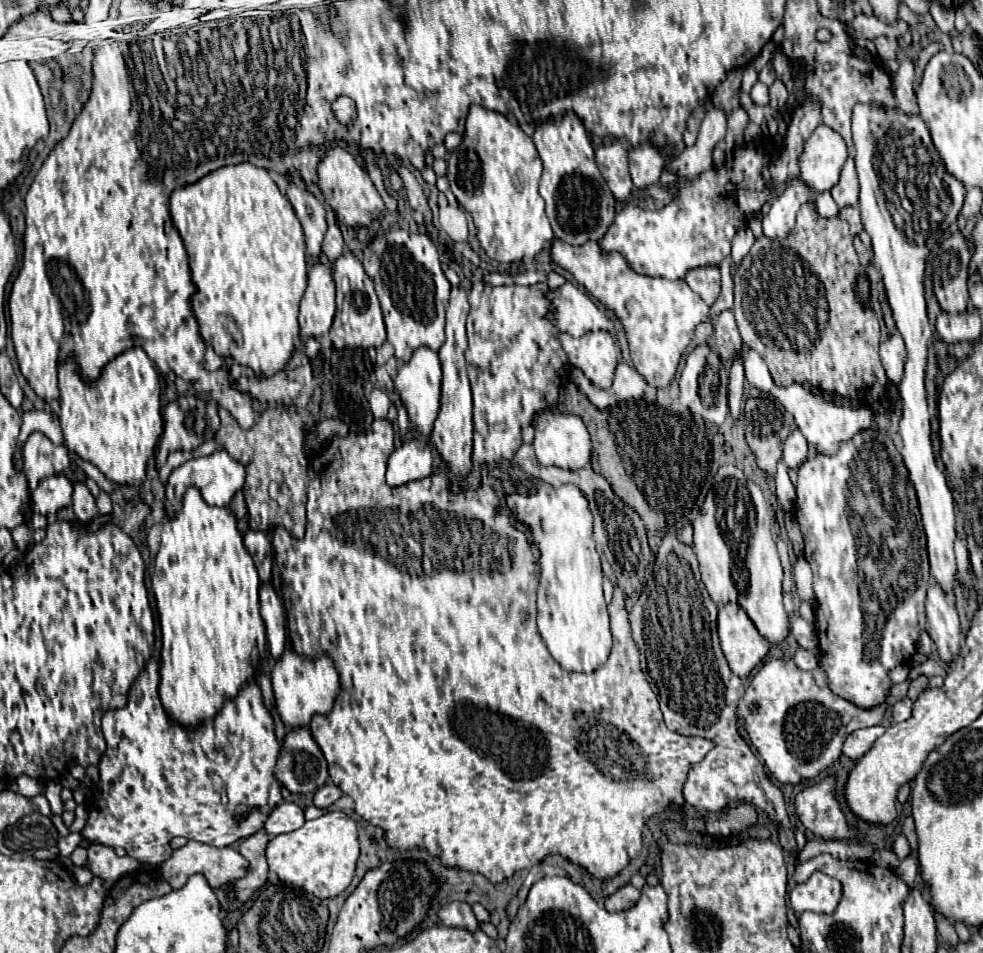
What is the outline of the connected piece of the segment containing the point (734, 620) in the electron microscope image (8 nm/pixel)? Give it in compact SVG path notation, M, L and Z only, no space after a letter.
M737 603L719 609L717 633L729 669L741 679L763 661L771 647Z

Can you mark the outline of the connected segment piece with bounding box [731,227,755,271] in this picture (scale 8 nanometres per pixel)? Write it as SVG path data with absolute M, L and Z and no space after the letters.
M743 227L743 229L737 231L737 235L733 239L733 251L731 251L731 257L733 257L733 269L731 271L737 269L737 265L741 263L741 259L751 251L753 243L755 243L755 237L753 237L751 229Z

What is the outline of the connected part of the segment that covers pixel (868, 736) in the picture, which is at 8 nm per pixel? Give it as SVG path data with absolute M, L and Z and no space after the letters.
M881 725L853 731L853 733L845 739L843 755L845 755L847 759L851 759L851 761L861 759L861 757L871 749L871 745L875 743L875 739L881 737L883 733L885 733L885 727L881 727Z

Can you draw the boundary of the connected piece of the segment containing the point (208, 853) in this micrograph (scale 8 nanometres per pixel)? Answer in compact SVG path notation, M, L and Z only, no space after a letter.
M189 841L185 847L175 849L171 853L171 857L167 861L163 861L161 865L157 865L157 867L141 865L141 867L143 869L155 869L161 875L161 879L165 879L173 889L181 889L185 885L185 881L195 873L205 875L211 889L217 889L217 887L221 887L221 885L225 885L229 881L241 879L245 875L245 871L247 871L247 861L233 847L213 847L213 845L203 845L199 841Z

